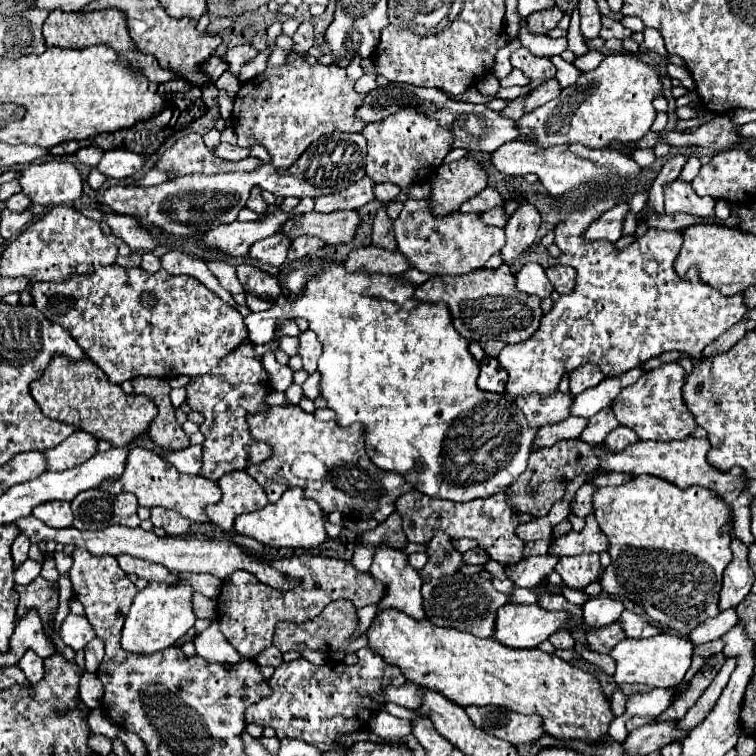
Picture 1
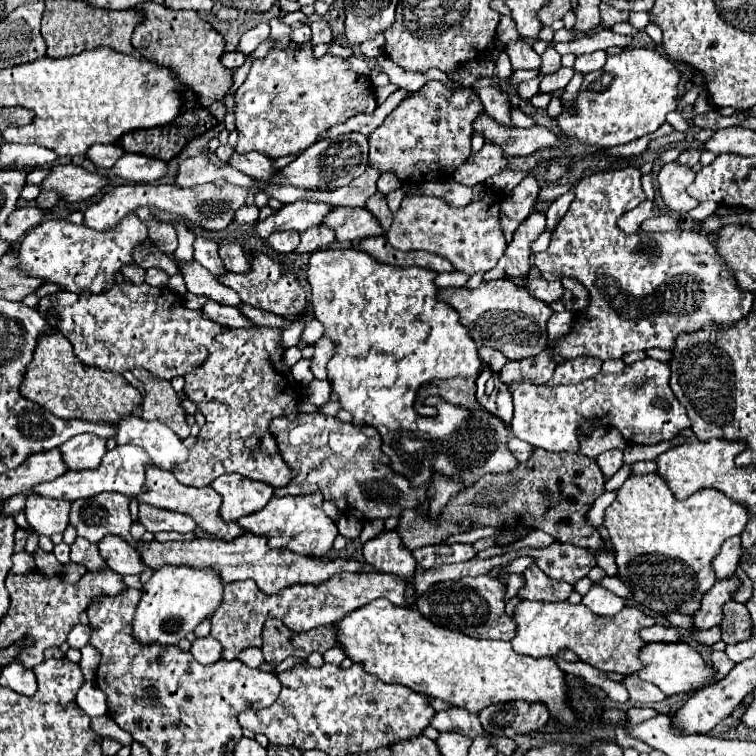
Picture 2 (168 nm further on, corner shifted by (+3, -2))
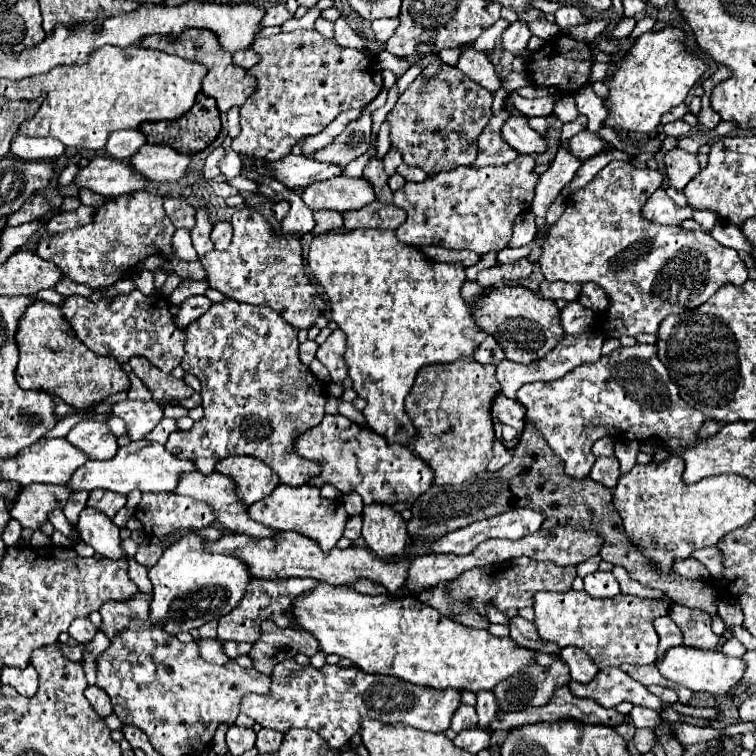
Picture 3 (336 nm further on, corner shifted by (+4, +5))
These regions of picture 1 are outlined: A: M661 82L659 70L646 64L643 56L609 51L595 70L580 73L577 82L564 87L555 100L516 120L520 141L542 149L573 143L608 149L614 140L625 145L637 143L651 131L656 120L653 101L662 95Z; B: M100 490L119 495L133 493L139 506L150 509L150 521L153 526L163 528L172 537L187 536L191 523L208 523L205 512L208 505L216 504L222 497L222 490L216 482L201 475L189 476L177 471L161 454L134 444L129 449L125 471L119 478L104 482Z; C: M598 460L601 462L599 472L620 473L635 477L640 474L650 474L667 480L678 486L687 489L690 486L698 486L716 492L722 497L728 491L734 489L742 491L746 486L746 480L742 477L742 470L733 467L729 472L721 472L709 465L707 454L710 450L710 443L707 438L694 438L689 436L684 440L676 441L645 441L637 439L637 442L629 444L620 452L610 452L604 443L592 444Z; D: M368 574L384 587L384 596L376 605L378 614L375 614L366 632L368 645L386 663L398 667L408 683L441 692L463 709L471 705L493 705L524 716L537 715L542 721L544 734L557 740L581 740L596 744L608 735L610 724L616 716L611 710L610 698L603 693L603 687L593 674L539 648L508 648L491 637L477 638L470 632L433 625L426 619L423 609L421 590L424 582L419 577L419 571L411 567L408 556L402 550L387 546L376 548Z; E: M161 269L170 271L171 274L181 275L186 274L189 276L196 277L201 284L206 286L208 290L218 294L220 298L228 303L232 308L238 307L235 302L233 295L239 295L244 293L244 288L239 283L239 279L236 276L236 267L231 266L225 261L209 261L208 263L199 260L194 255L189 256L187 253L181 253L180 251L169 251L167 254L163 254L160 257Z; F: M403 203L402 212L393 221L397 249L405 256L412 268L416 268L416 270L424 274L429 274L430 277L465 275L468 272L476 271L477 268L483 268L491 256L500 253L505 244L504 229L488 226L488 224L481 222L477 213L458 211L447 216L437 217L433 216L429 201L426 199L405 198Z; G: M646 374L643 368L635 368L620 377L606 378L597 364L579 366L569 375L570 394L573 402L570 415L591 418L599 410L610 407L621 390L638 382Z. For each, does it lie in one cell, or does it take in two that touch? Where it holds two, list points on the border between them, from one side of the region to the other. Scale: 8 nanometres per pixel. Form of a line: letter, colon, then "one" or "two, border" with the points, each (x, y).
A: one
B: two, border (150, 509), (153, 506), (165, 507), (177, 511), (192, 521)
C: one
D: two, border (378, 613), (382, 609), (392, 607), (403, 611), (415, 619), (425, 619)
E: two, border (207, 263), (206, 265), (212, 276), (232, 295)
F: one
G: two, border (606, 378), (599, 384), (585, 389), (573, 397)

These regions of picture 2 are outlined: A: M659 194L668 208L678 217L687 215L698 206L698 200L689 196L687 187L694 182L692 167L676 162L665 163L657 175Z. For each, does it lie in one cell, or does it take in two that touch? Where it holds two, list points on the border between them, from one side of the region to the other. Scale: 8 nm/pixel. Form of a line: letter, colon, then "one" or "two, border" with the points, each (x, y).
A: one

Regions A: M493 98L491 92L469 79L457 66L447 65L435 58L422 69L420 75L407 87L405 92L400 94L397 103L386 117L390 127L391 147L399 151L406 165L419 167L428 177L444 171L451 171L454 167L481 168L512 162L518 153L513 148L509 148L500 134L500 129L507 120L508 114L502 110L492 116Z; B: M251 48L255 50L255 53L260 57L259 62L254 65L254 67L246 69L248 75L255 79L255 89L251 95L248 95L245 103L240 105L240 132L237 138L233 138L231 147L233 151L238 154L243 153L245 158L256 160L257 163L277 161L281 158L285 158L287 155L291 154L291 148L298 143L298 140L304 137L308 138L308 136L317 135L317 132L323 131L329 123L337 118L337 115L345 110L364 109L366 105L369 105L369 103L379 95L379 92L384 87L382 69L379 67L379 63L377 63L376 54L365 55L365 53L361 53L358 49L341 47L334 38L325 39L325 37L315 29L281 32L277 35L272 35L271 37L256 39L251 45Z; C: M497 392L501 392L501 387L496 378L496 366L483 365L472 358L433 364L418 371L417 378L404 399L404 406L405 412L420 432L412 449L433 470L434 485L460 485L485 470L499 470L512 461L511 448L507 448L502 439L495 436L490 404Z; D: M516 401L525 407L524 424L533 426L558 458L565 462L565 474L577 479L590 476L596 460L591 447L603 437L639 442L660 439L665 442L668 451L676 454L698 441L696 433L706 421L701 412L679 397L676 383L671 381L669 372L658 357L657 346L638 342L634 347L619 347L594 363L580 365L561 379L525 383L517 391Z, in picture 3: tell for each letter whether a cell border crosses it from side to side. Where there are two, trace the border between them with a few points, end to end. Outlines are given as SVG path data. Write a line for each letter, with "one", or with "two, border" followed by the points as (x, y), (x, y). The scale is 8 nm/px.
A: two, border (492, 116), (477, 137), (477, 154), (471, 163), (472, 165)
B: one
C: two, border (495, 437), (492, 444), (493, 454), (486, 465), (486, 469)
D: one

